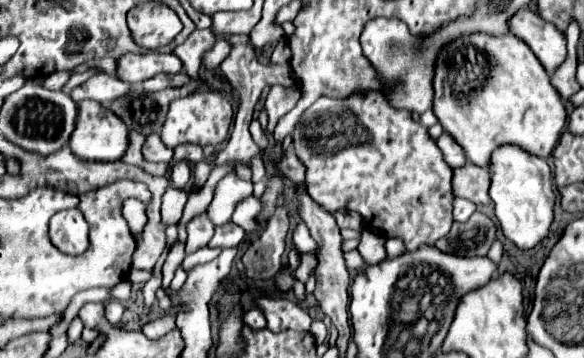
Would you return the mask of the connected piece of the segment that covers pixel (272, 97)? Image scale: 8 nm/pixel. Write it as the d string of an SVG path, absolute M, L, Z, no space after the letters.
M272 86L270 94L266 98L266 110L270 114L268 116L268 132L272 132L274 126L276 126L276 122L294 108L294 104L298 102L298 98L300 98L298 86L294 86L294 88Z

